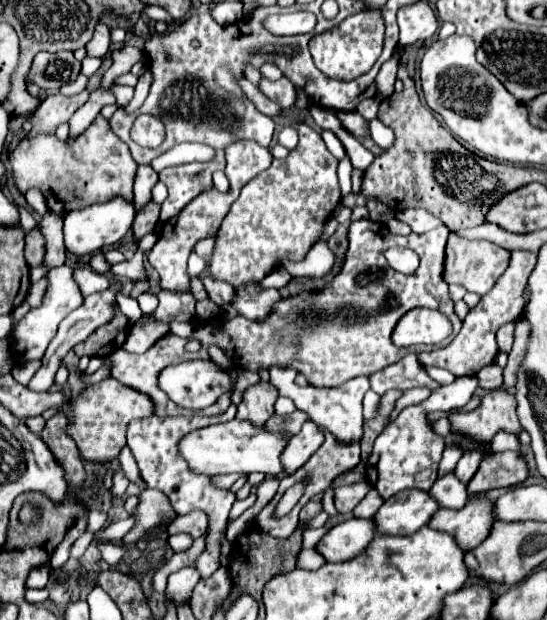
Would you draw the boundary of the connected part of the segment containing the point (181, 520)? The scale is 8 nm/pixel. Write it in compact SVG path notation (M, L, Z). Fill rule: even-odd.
M192 511L192 513L186 513L186 515L180 515L176 517L170 527L168 527L168 533L170 535L176 535L176 533L190 533L194 539L200 537L202 533L206 533L208 529L208 515L204 511Z

